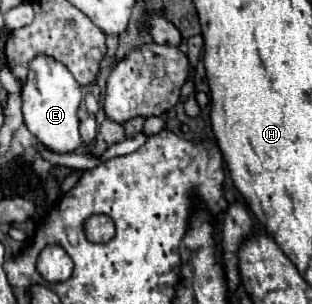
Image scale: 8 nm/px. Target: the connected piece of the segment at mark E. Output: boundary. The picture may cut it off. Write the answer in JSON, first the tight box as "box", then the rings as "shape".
{"box":[22,56,82,154],"shape":[[[50,56],[34,58],[30,62],[28,80],[22,86],[22,100],[24,124],[42,146],[58,154],[68,154],[80,148],[82,138],[78,132],[78,106],[82,102],[82,88],[62,62],[56,62]]]}

